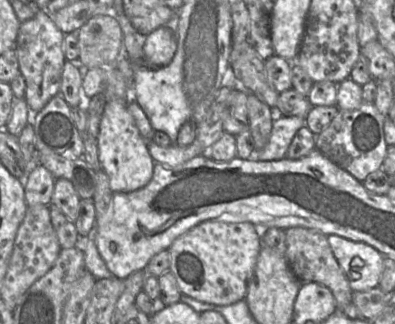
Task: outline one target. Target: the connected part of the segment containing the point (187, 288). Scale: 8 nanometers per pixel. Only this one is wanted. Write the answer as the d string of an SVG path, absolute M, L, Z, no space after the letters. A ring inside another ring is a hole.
M209 220L202 222L179 236L168 248L170 272L175 276L182 295L197 301L228 306L245 299L248 284L253 276L257 258L262 247L262 231L252 223L232 223Z

